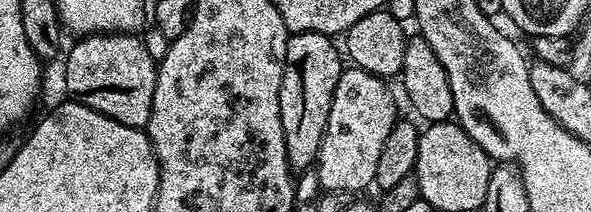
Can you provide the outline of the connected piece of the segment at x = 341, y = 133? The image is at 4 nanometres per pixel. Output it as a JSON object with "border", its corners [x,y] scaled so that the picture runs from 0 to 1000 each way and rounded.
{"border":[[[580,316],[562,443],[555,594],[535,759],[540,892],[606,915],[611,887],[633,868],[643,708],[650,708],[650,670],[657,632],[663,632],[667,571],[677,547],[677,528],[667,514],[667,453],[653,396],[658,392],[648,363],[623,349],[613,321]]]}

